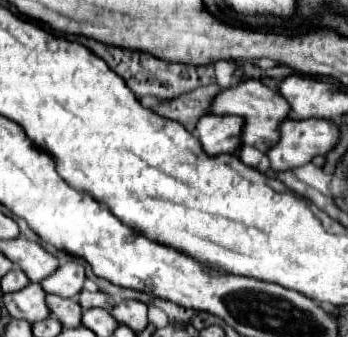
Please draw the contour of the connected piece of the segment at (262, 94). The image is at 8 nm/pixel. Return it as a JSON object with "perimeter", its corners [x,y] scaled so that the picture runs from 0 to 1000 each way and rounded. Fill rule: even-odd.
{"perimeter":[[[693,237],[687,249],[641,261],[606,297],[601,332],[606,338],[675,338],[675,344],[693,344],[704,356],[698,386],[693,386],[693,421],[761,451],[796,421],[796,409],[802,409],[796,380],[802,380],[802,362],[825,350],[830,309],[802,285],[802,273],[761,255],[750,237]]]}

